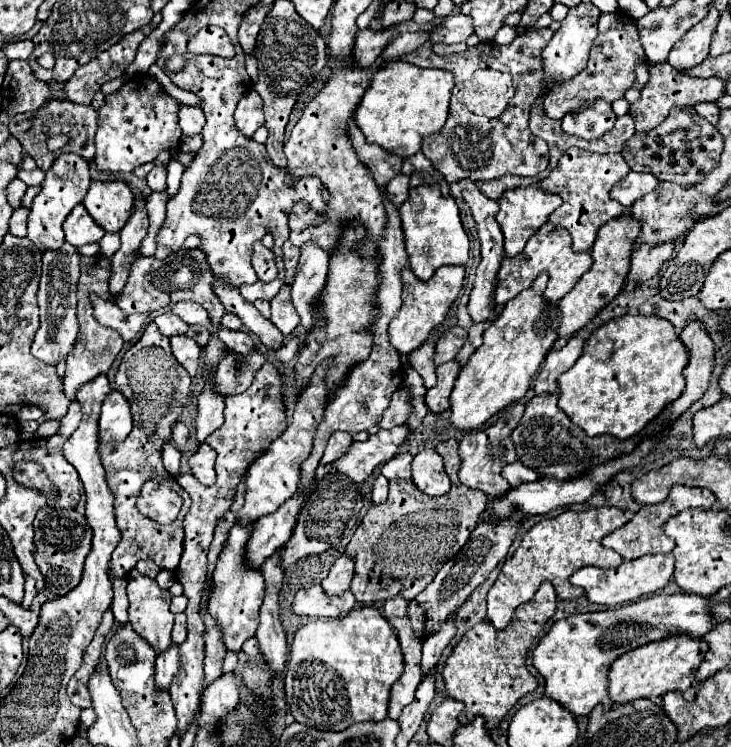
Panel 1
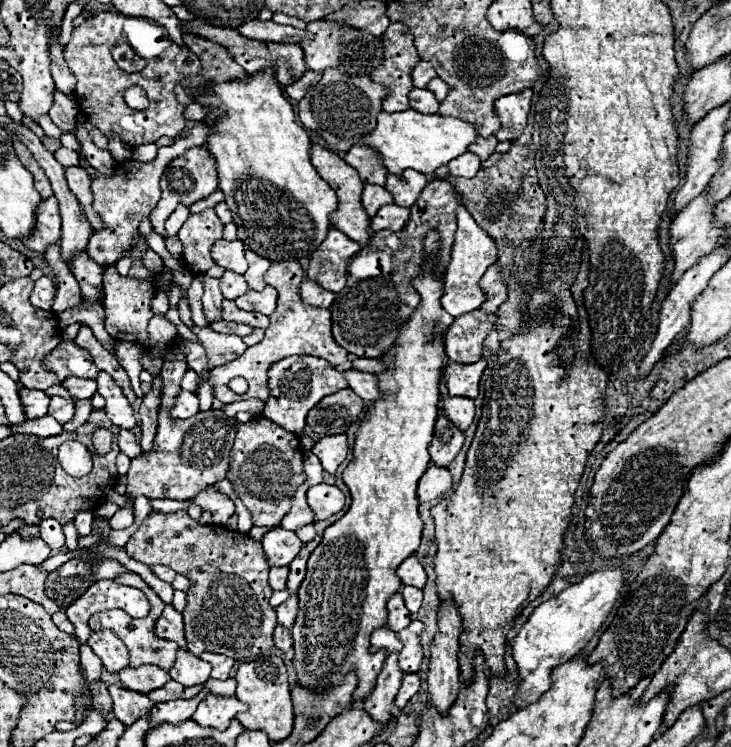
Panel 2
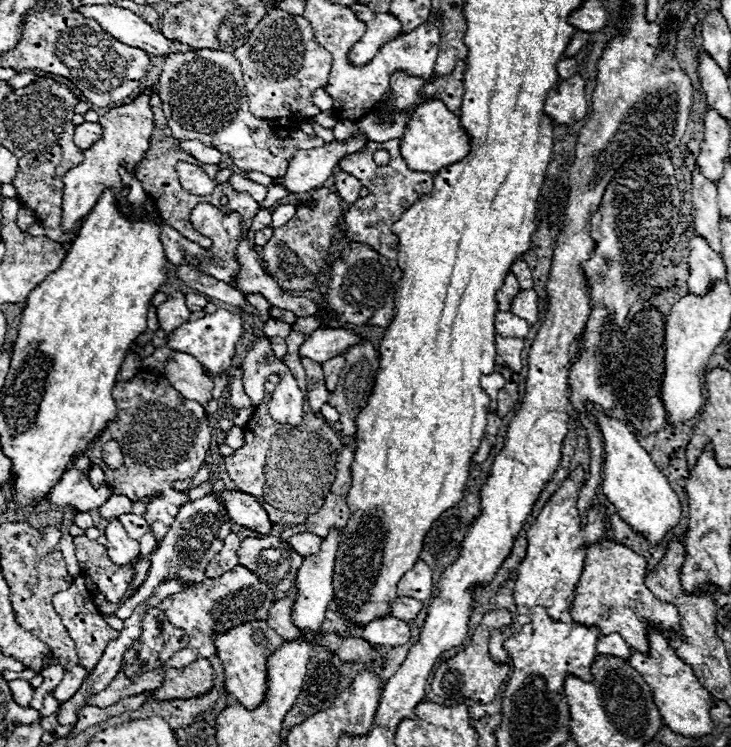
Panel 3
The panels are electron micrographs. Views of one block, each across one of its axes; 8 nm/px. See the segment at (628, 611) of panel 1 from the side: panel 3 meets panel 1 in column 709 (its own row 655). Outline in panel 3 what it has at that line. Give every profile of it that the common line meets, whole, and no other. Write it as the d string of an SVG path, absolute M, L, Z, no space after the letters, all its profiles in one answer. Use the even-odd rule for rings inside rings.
M618 634L600 636L598 642L596 642L596 650L598 650L598 654L608 654L608 656L612 654L612 656L618 656L618 658L624 658L624 660L628 660L632 656L630 646Z

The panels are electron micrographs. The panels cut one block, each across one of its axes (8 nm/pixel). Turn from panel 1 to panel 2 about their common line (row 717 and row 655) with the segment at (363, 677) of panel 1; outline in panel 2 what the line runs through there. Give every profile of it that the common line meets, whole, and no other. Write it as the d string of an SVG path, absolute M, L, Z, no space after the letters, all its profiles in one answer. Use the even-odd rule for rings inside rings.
M432 262L424 264L422 274L424 276L418 276L414 280L414 288L422 298L420 306L412 314L412 320L408 320L408 324L402 326L396 340L396 348L392 348L388 354L382 356L382 360L388 364L388 370L378 374L378 384L388 394L380 402L374 402L372 406L366 408L364 422L360 422L360 428L356 432L352 460L342 474L350 490L352 504L340 520L336 520L332 526L324 530L320 546L310 554L308 572L298 590L296 622L290 628L294 638L294 658L292 658L294 680L300 686L310 688L314 692L328 692L334 686L338 686L348 676L348 672L356 672L358 686L352 704L364 702L372 694L376 676L384 668L386 650L382 648L378 652L370 652L370 632L386 626L388 622L386 604L392 598L392 594L400 592L402 588L402 580L398 578L396 568L402 564L402 560L406 560L416 552L424 528L418 516L416 488L420 476L424 476L430 464L428 444L432 442L440 402L438 392L440 368L448 364L444 342L440 340L430 342L430 336L438 322L444 328L448 328L454 322L454 318L448 316L448 312L444 312L440 306L440 280L432 276Z

